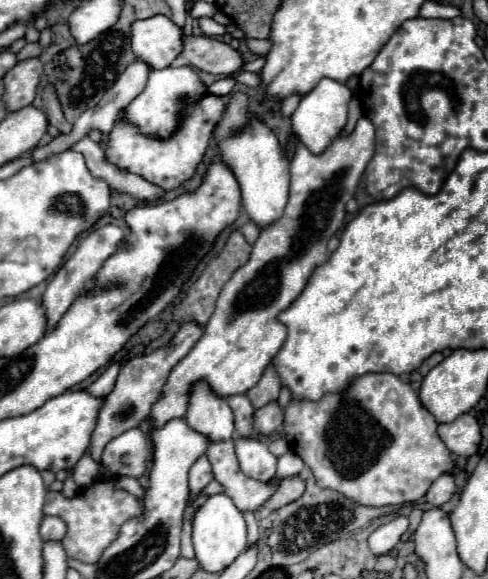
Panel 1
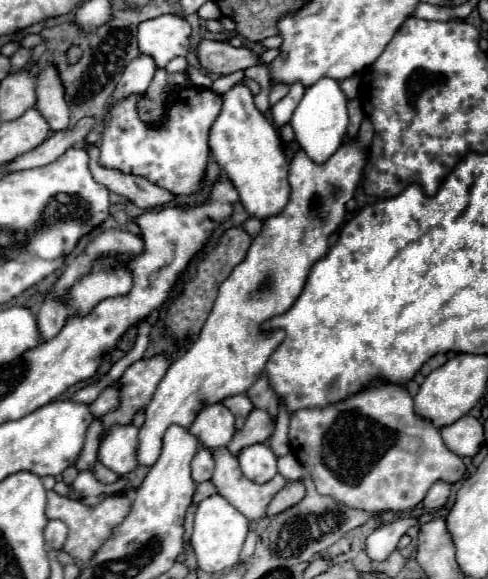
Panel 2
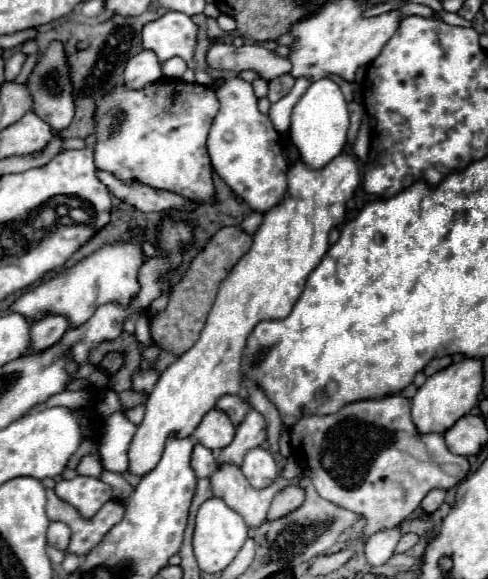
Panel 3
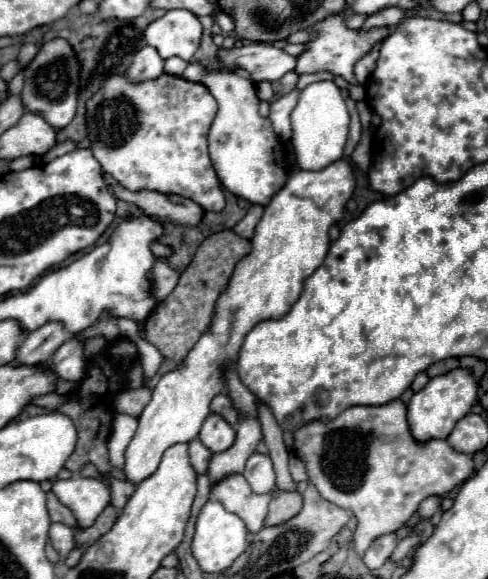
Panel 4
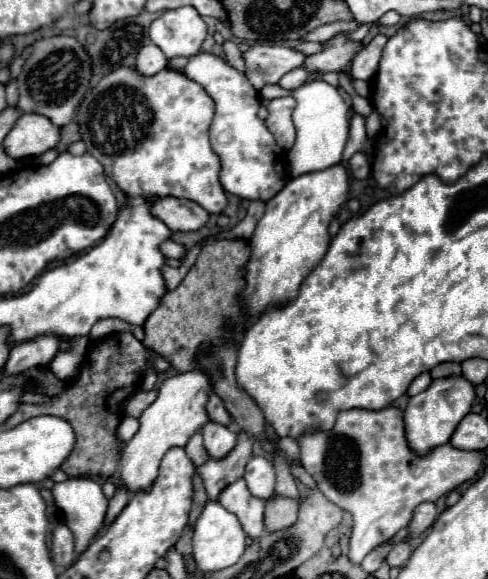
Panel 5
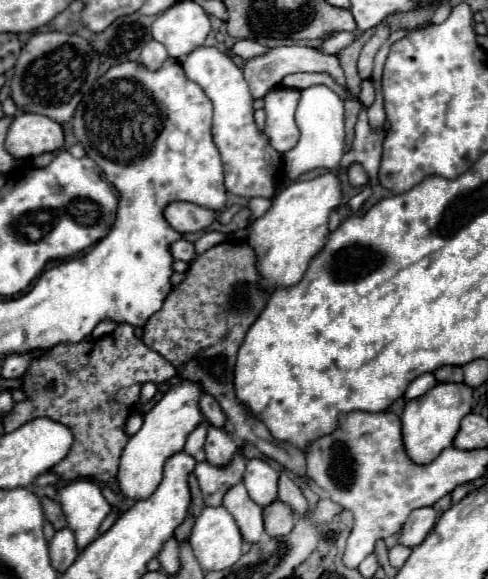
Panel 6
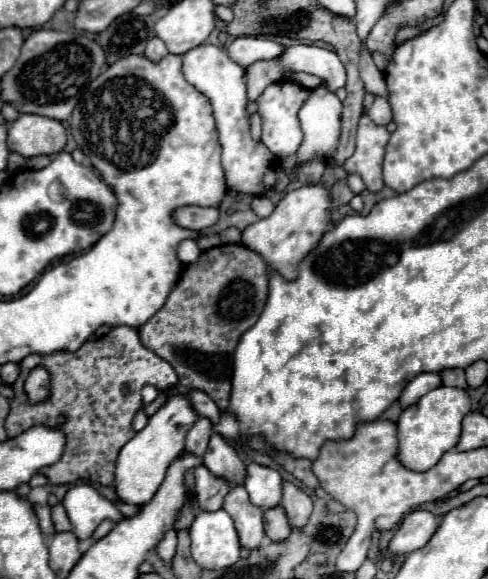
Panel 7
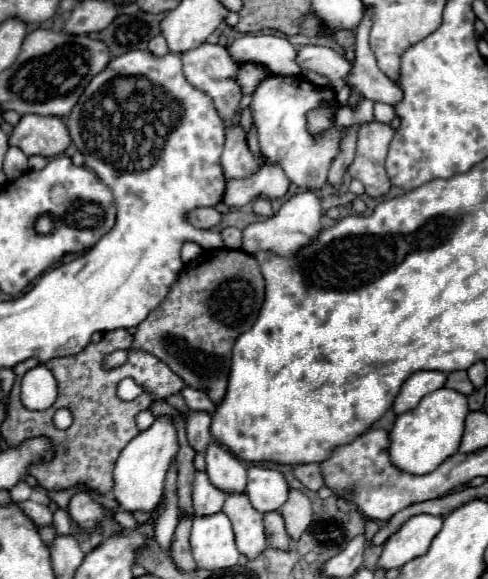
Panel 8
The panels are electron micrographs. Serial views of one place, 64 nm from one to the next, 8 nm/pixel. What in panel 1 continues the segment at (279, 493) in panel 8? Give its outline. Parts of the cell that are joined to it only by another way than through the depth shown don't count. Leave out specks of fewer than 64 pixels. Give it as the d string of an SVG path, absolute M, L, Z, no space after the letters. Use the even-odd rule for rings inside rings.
M236 438L236 456L240 470L260 482L268 482L276 474L276 456L268 450L266 442L254 438Z

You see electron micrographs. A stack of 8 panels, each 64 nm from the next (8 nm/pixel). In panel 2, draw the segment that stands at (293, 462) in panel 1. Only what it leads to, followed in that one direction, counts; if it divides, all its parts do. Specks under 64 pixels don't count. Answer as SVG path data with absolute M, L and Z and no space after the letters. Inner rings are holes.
M286 454L282 458L278 458L278 472L286 478L286 480L300 480L302 478L302 464L296 460L294 454Z

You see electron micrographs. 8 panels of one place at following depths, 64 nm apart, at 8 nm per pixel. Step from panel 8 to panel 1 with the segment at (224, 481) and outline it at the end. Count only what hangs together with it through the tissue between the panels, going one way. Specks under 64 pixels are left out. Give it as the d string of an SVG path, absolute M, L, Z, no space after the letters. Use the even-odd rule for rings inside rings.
M198 380L188 392L186 422L208 436L208 440L230 440L234 436L234 416L226 398L214 394L206 380Z

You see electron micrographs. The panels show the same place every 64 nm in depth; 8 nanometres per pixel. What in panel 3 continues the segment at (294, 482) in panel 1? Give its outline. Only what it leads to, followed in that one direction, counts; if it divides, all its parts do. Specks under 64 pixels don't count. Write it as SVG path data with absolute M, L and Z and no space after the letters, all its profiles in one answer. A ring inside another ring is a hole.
M296 484L286 486L282 492L278 492L272 500L272 506L268 510L268 520L276 520L280 516L286 516L288 512L300 508L300 504L304 502L304 490Z

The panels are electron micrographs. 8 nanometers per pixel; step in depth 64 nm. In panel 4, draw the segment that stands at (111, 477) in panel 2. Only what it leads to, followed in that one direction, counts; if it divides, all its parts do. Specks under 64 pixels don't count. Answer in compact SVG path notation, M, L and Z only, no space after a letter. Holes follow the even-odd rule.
M110 478L110 490L112 490L112 506L116 508L124 508L124 504L128 502L128 498L132 496L132 492L136 490L136 486L128 480L120 480L120 478Z

